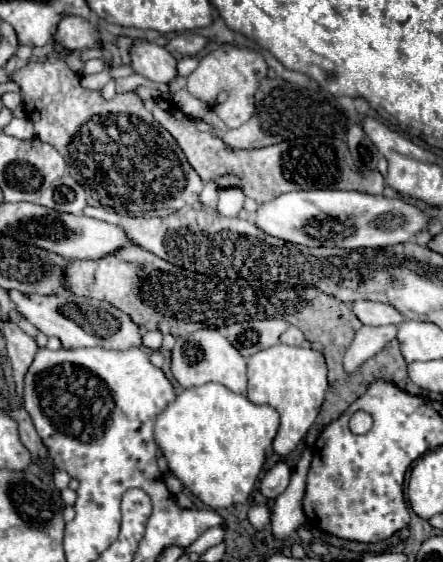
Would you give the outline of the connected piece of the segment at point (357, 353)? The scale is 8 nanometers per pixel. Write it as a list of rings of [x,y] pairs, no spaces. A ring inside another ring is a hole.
[[[364,325],[360,331],[356,331],[354,341],[344,355],[346,373],[354,373],[366,359],[382,351],[384,345],[396,337],[396,333],[398,333],[396,325],[382,325],[382,327]]]

